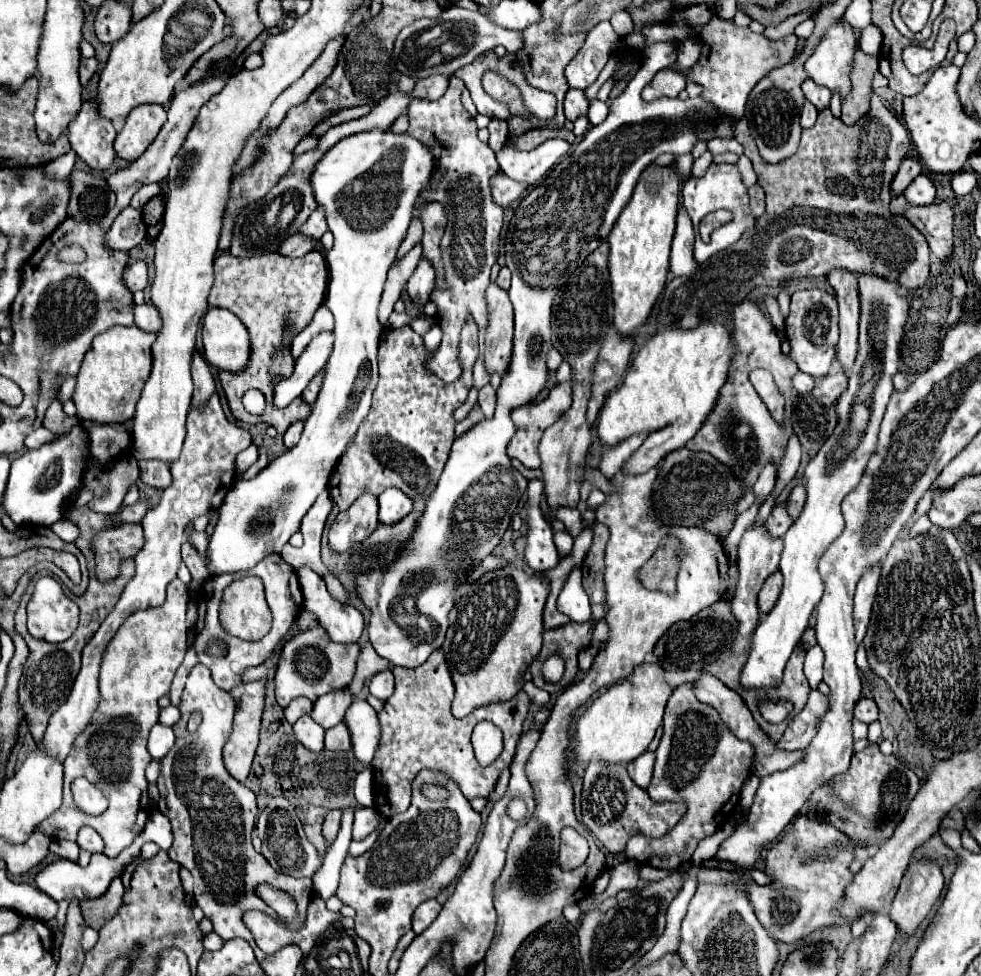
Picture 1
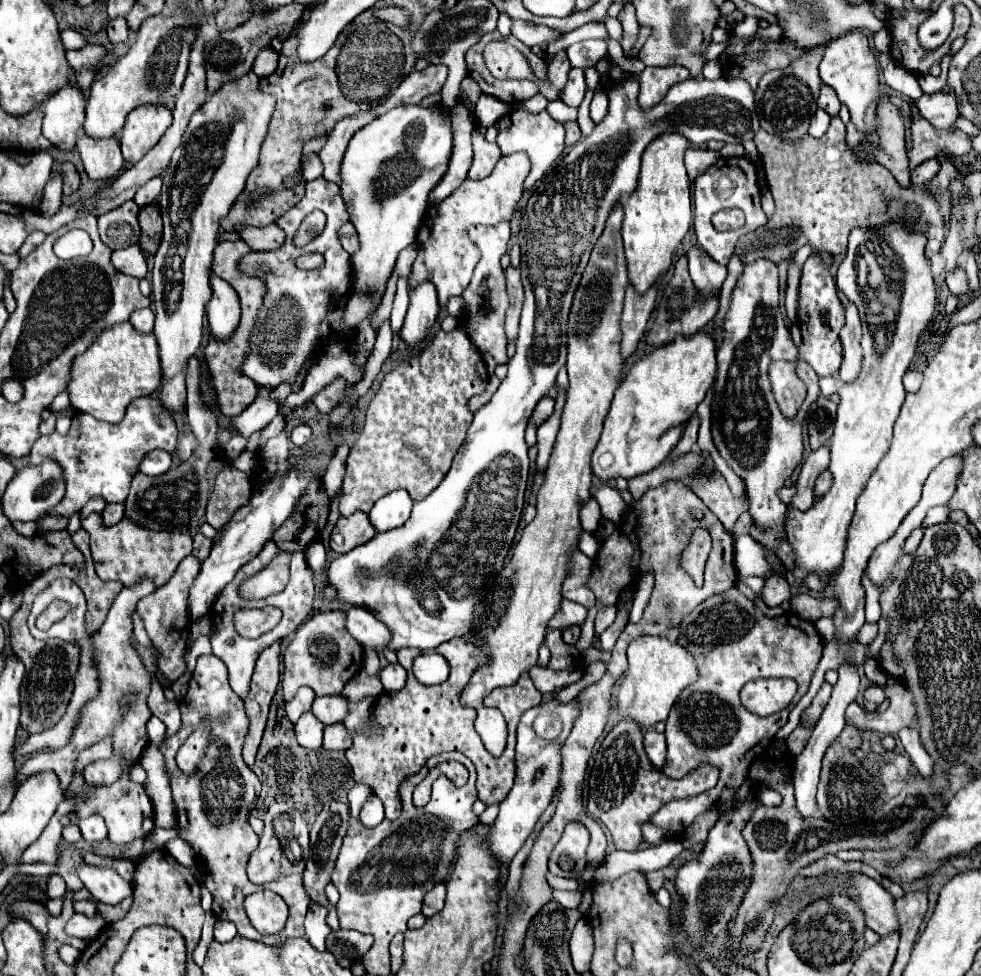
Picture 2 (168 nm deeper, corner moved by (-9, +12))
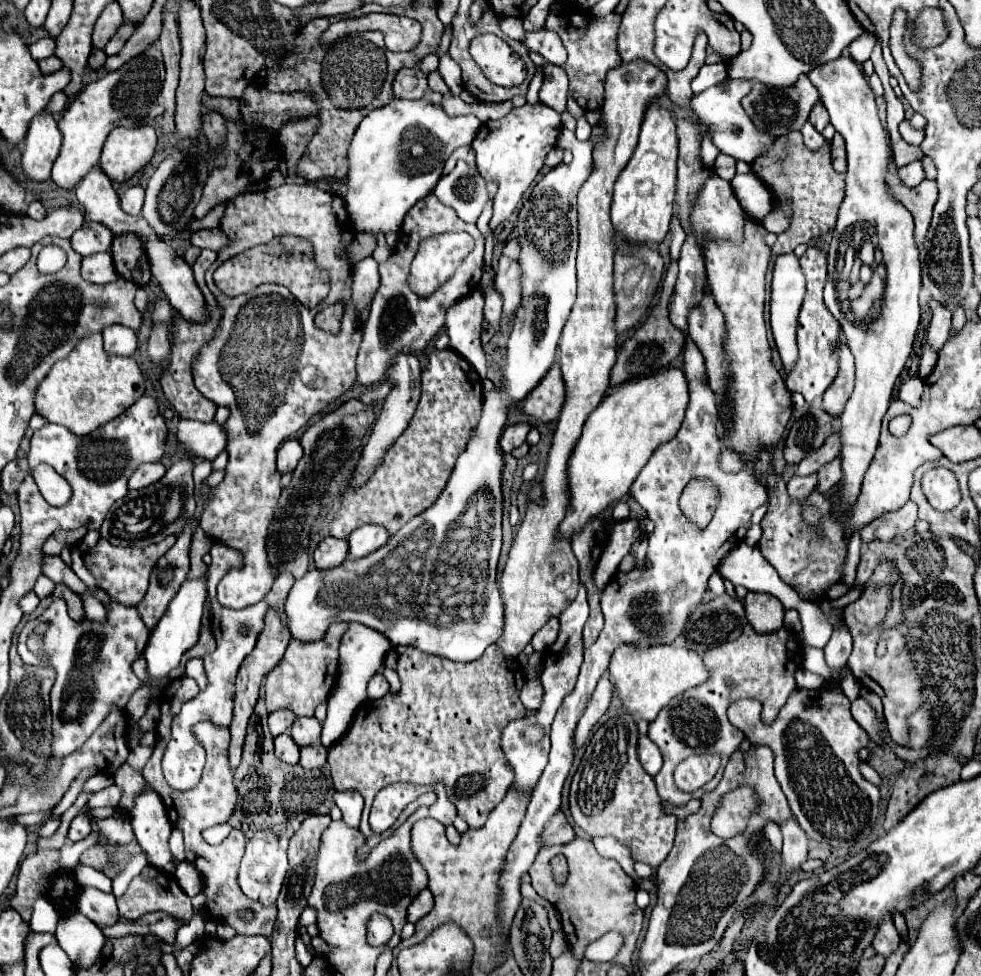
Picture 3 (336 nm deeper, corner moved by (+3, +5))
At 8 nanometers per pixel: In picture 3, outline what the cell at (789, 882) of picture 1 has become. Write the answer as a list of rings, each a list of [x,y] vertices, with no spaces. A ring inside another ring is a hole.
[[[892,920],[882,922],[882,924],[880,924],[880,930],[878,930],[878,934],[876,934],[874,942],[872,942],[874,950],[876,950],[880,956],[888,958],[888,954],[892,954],[892,952],[898,948],[898,944],[900,944],[900,934],[898,934],[898,930],[894,928],[894,922],[892,922]]]

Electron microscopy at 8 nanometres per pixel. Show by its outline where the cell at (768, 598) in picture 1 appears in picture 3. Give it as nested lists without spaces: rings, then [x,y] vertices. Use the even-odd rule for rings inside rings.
[[[748,592],[744,598],[744,608],[748,622],[758,634],[770,634],[784,626],[784,606],[778,598],[772,598],[770,594]]]

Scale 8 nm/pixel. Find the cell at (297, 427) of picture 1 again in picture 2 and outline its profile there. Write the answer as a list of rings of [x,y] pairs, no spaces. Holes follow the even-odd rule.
[[[300,423],[300,425],[294,427],[294,431],[292,431],[292,443],[294,443],[296,447],[304,447],[304,445],[310,441],[310,437],[312,437],[312,429],[310,429],[310,425],[306,425],[306,423]]]

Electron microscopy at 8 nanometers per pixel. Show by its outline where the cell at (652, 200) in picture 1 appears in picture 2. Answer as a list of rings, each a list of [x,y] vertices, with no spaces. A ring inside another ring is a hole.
[[[664,133],[646,147],[640,179],[632,197],[626,199],[622,239],[628,263],[628,279],[636,293],[646,293],[670,269],[672,255],[692,225],[690,177],[684,167],[688,141],[676,133]]]

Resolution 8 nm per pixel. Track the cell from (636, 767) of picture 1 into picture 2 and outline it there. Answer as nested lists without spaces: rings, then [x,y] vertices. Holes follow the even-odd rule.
[[[654,729],[644,733],[644,749],[646,749],[646,755],[648,755],[650,763],[656,769],[660,769],[664,765],[664,759],[666,759],[666,741],[664,741],[664,735],[654,731]]]

